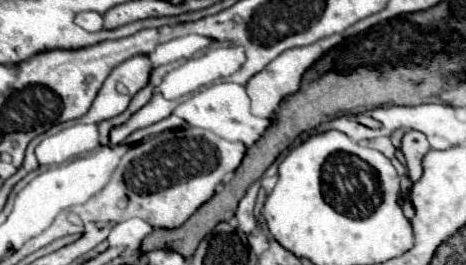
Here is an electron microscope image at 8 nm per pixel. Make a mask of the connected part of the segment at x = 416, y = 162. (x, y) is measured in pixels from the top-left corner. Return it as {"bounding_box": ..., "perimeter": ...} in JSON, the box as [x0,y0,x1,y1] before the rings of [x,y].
{"bounding_box":[400,130,430,182],"perimeter":[[[416,130],[404,134],[400,150],[402,150],[404,158],[406,158],[410,180],[416,182],[422,176],[422,158],[430,150],[430,144],[428,144],[426,136],[422,132],[416,132]]]}

